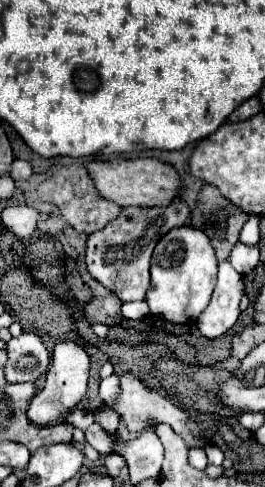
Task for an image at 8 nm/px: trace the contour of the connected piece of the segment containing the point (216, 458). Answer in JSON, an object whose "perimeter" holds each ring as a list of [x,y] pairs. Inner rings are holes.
{"perimeter":[[[210,445],[204,448],[204,451],[208,458],[208,464],[221,466],[225,456],[224,453],[217,446]]]}

